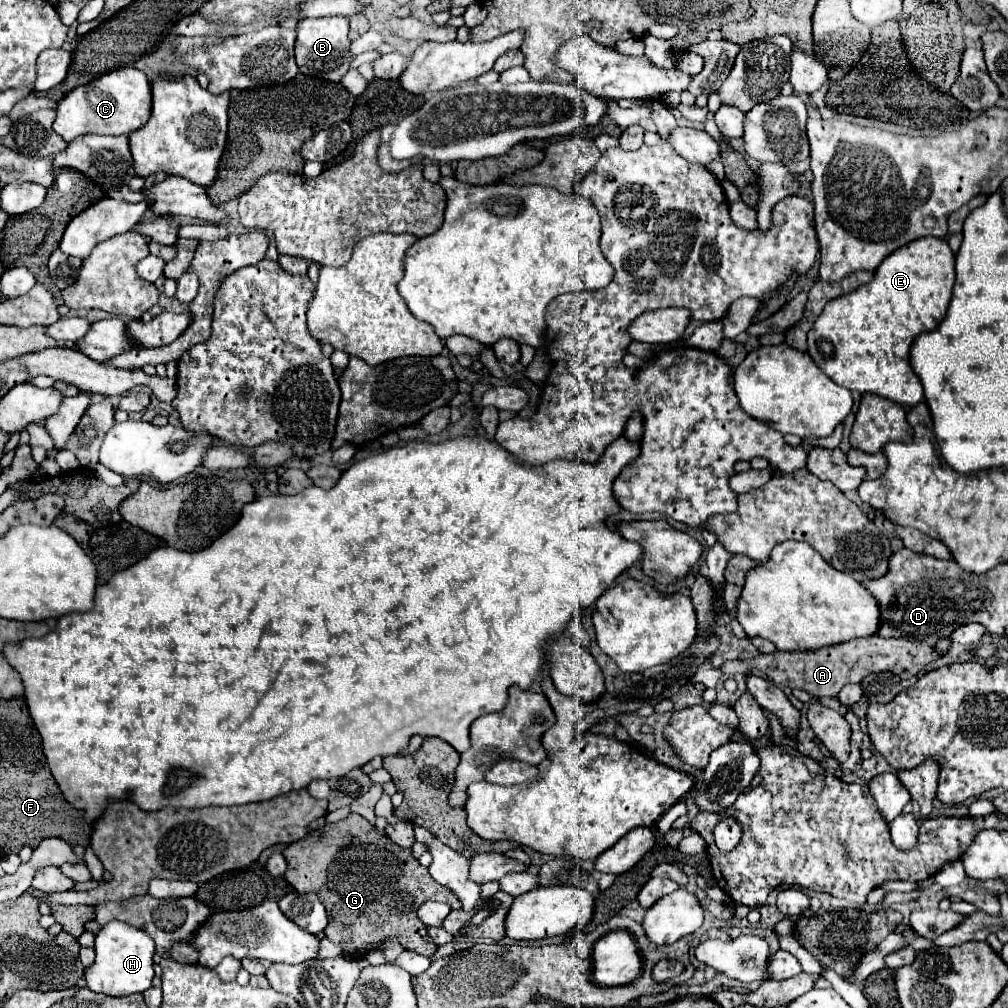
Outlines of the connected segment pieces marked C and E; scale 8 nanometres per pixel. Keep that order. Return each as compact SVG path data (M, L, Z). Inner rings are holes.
M127 66L111 70L89 84L73 88L63 100L59 100L57 118L53 130L65 140L71 142L83 134L131 134L149 120L151 112L151 84L145 72Z
M925 236L891 252L869 284L833 298L807 334L809 356L839 386L873 392L903 406L923 400L919 378L909 366L909 348L917 334L935 330L945 318L955 280L955 254L947 240Z

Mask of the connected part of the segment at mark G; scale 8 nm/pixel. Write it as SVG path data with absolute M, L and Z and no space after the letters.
M349 814L347 818L325 824L319 830L313 830L307 834L307 838L289 844L285 850L287 860L287 872L285 880L299 892L317 892L321 902L327 908L329 914L329 926L325 928L325 936L333 942L343 944L345 956L361 958L369 952L371 944L377 944L389 936L397 936L403 944L403 948L413 950L423 956L433 956L437 950L437 944L431 942L427 928L417 918L417 908L427 900L441 900L449 906L459 906L459 898L445 886L437 884L429 870L421 866L413 856L409 848L401 848L395 842L391 842L387 836L381 836L363 816Z

